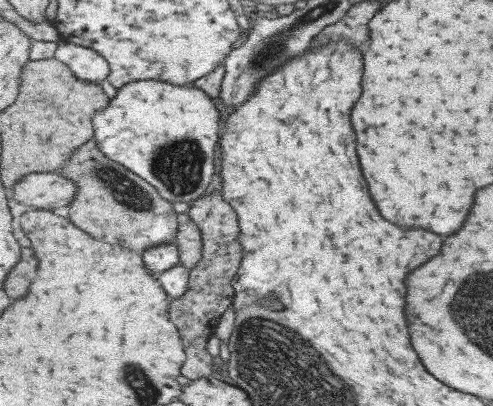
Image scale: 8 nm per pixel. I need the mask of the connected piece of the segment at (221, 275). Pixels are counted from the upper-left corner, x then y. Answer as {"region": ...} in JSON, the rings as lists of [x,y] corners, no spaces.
{"region":[[[214,191],[210,195],[193,201],[188,210],[191,219],[198,224],[201,229],[204,240],[204,256],[200,260],[200,264],[191,270],[191,277],[189,278],[188,292],[178,298],[178,300],[171,300],[171,318],[181,332],[181,337],[185,343],[185,350],[188,356],[186,362],[186,374],[191,381],[199,378],[211,378],[216,374],[216,369],[213,367],[214,357],[210,356],[206,351],[208,340],[210,336],[214,335],[217,330],[218,323],[221,321],[223,315],[233,306],[235,298],[235,288],[233,287],[233,278],[237,275],[238,268],[242,264],[242,243],[240,243],[240,224],[238,224],[238,216],[234,212],[234,208],[230,206],[229,202],[225,201],[224,194],[221,191]]]}

